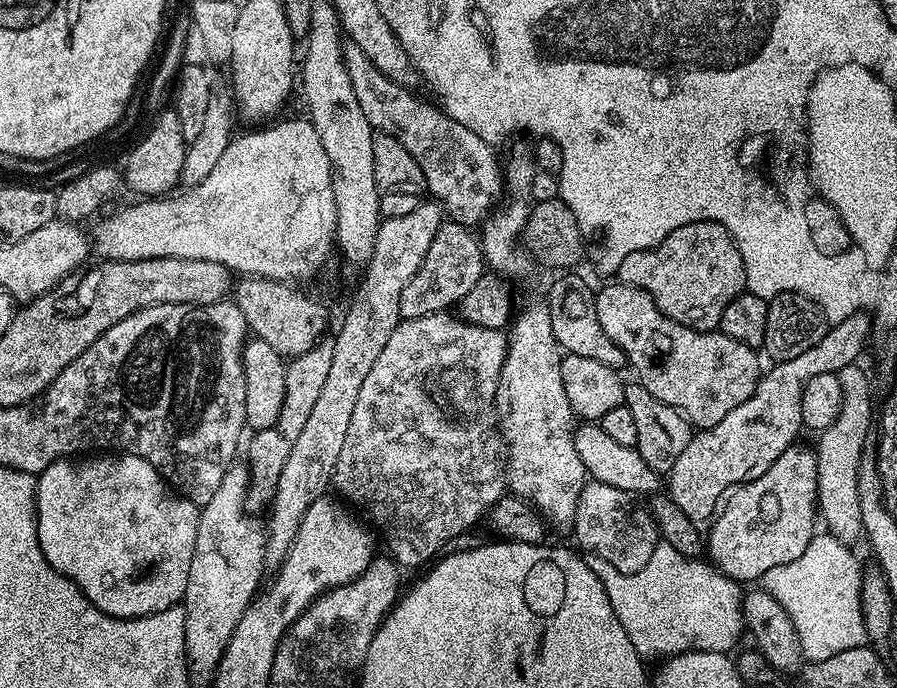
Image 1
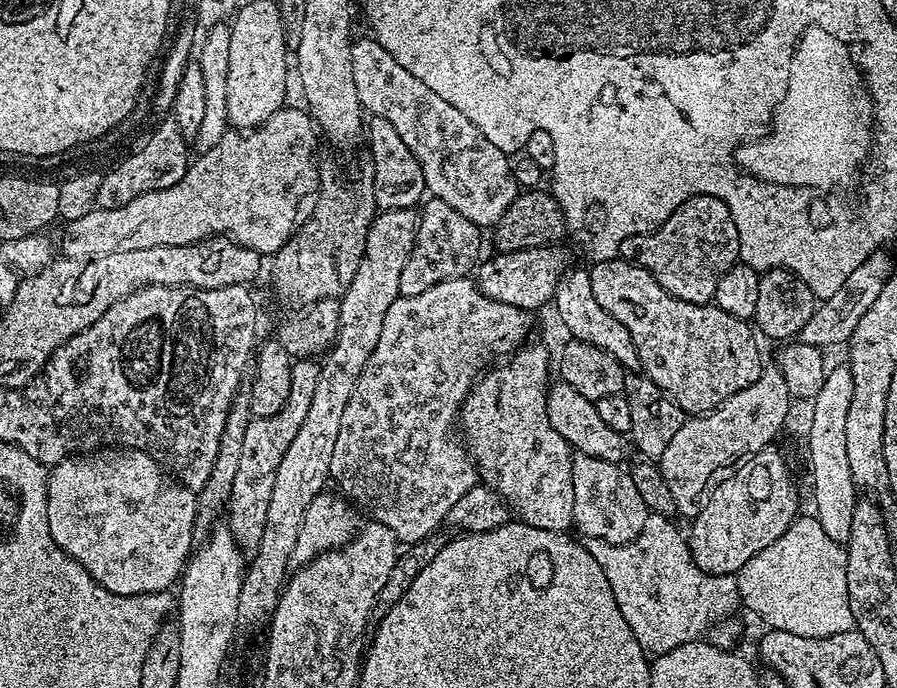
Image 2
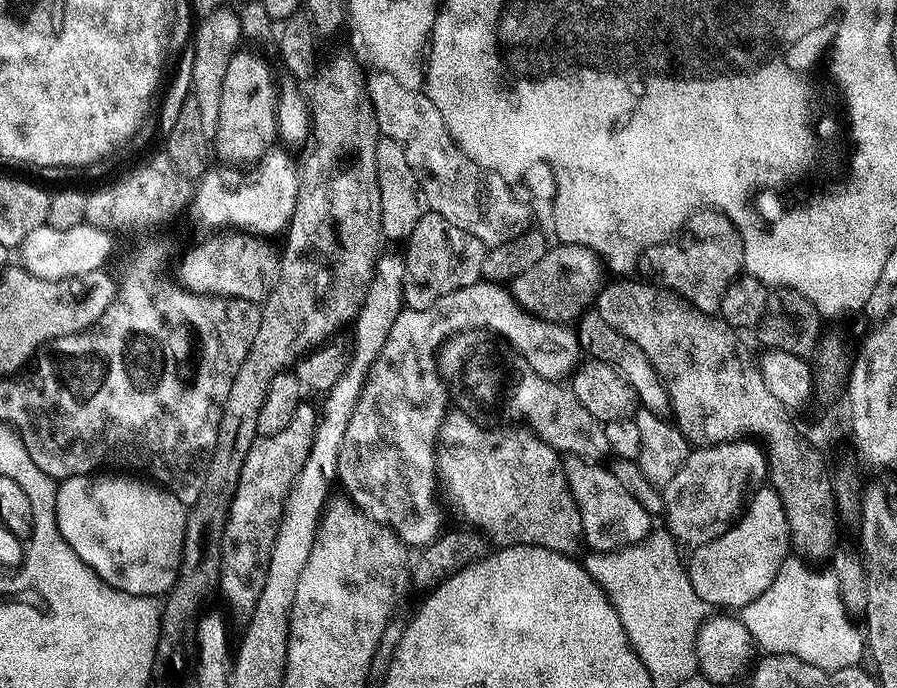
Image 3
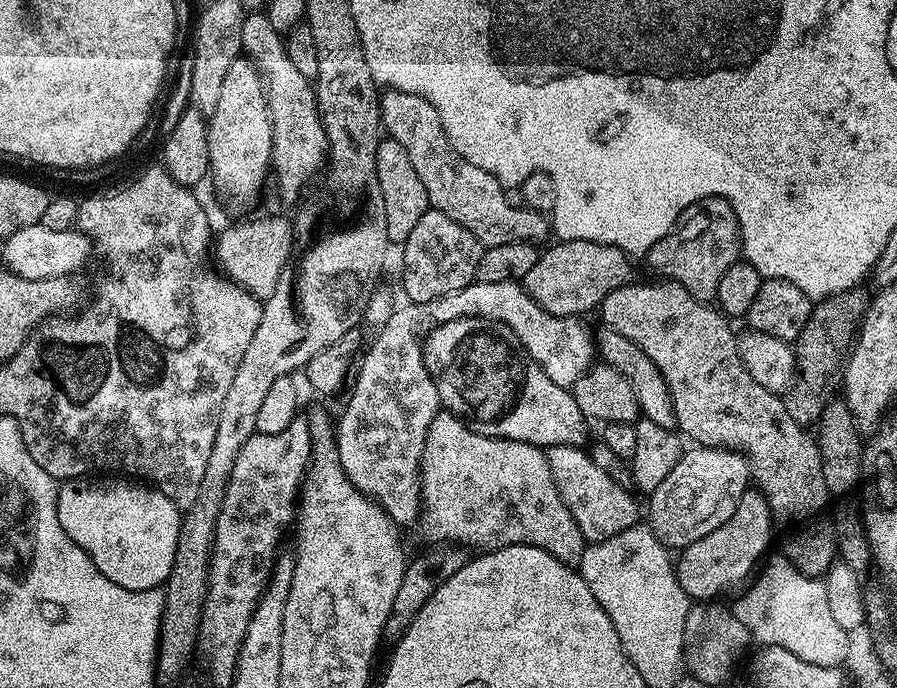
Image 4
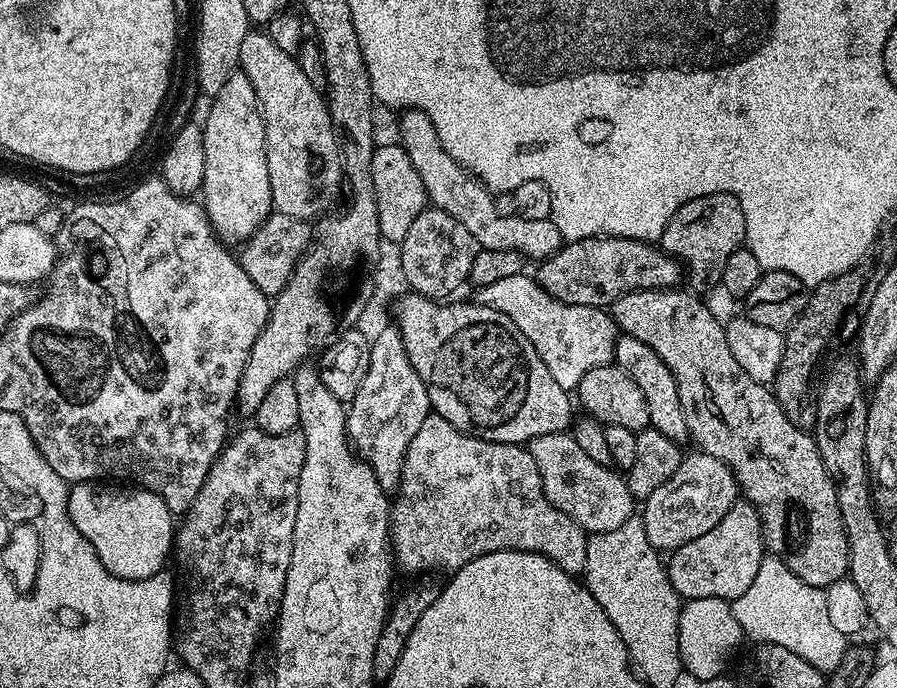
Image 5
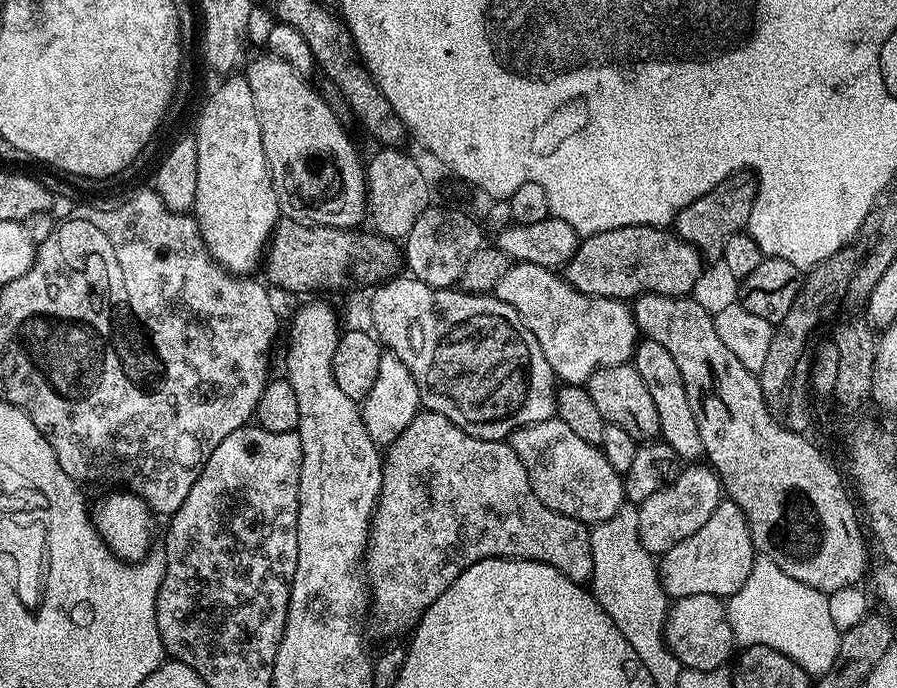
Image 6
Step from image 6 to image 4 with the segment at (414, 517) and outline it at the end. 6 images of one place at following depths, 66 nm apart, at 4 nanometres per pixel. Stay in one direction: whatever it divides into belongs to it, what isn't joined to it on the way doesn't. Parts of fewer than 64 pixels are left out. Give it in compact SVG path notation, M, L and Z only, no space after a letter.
M447 410L437 412L434 422L430 422L424 452L420 455L420 495L422 516L428 519L433 541L436 542L451 542L472 550L519 544L538 546L569 566L579 561L586 547L578 522L574 522L566 502L562 502L558 494L545 449L522 440L478 434Z

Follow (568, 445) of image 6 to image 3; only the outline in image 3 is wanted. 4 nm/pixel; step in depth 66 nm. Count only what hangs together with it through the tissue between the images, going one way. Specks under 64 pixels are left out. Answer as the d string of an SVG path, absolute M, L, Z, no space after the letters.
M572 458L565 463L564 473L582 518L583 543L589 544L587 547L594 552L617 552L620 548L628 548L646 539L649 532L653 531L654 520L604 466L600 462Z

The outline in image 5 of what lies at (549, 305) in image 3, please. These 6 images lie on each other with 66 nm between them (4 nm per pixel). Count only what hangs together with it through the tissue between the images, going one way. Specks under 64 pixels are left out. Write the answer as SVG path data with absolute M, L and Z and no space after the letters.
M591 236L585 240L573 240L561 246L553 256L549 256L546 260L539 261L537 272L534 272L534 278L542 287L547 290L553 298L561 300L564 304L577 304L578 306L590 306L591 308L607 309L618 298L622 298L627 292L641 292L647 288L676 288L679 285L681 276L682 280L682 264L676 257L668 255L667 252L661 250L655 243L647 240L631 240L630 238L622 238L621 236Z

